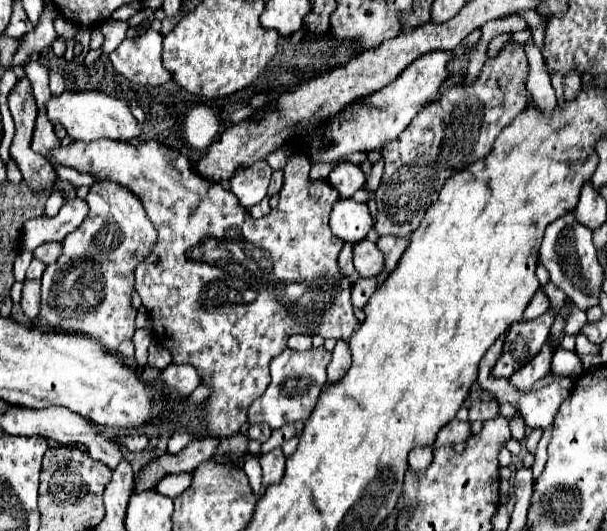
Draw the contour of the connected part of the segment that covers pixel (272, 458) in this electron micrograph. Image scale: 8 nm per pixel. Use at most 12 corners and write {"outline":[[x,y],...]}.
{"outline":[[280,448],[260,456],[264,486],[284,476]]}

